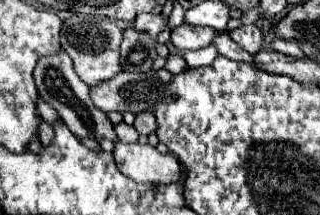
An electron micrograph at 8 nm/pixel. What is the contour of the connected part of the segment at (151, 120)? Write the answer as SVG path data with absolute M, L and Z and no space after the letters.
M139 112L135 116L135 128L139 134L155 132L155 116L151 112Z

